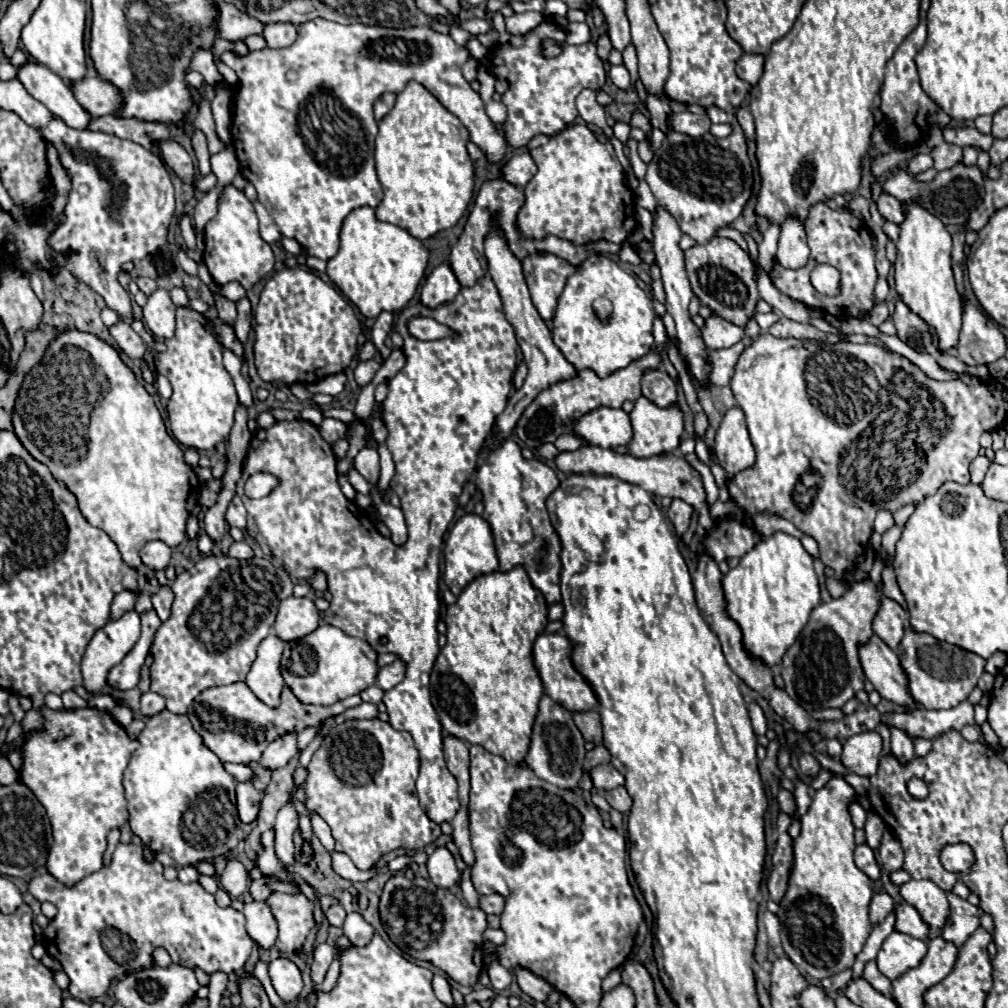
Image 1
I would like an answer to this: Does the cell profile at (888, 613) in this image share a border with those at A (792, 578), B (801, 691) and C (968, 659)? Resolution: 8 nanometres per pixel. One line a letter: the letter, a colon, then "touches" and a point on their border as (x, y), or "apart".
A: apart
B: touches (875, 615)
C: touches (901, 638)

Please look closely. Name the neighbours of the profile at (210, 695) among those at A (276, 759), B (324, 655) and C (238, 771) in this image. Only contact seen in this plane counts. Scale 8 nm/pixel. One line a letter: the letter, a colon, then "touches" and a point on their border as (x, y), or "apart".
A: touches (281, 736)
B: touches (314, 703)
C: touches (235, 762)

